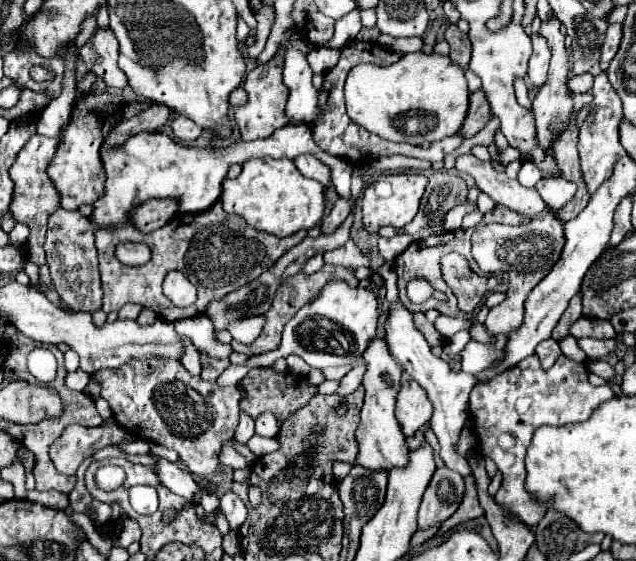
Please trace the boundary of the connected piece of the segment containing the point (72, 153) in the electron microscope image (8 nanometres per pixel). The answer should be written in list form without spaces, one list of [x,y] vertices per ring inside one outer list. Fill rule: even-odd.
[[[82,95],[80,101],[72,109],[72,117],[68,127],[62,133],[62,141],[58,145],[58,151],[48,167],[48,175],[52,177],[52,183],[62,195],[62,207],[64,209],[78,209],[84,203],[94,203],[104,195],[104,167],[100,161],[100,147],[106,139],[106,133],[110,129],[104,127],[106,117],[116,117],[116,123],[122,119],[122,105],[124,99],[118,95]]]

